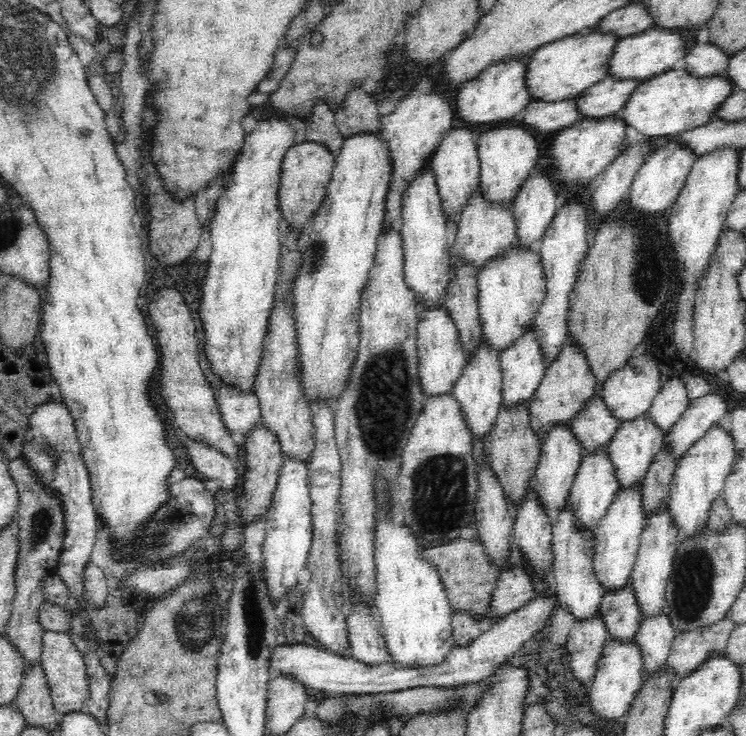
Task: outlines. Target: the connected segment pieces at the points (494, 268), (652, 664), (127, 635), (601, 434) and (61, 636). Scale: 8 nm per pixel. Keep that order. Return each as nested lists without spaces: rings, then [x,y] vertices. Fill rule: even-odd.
[[[520,242],[511,243],[510,246],[494,255],[479,268],[477,283],[482,336],[486,338],[486,341],[490,341],[498,351],[502,352],[515,338],[519,337],[519,334],[522,334],[528,325],[533,324],[536,311],[546,292],[544,265],[542,265],[542,255],[540,255],[537,245],[532,244],[532,246],[527,247],[522,246]]]
[[[664,608],[641,618],[635,640],[642,648],[645,670],[647,671],[645,675],[652,674],[660,667],[667,665],[671,643],[676,634],[672,618]]]
[[[108,595],[104,608],[94,610],[87,599],[82,605],[90,612],[90,620],[98,630],[97,650],[102,665],[107,672],[115,674],[119,659],[138,634],[140,618],[132,606],[125,604],[116,595]]]
[[[598,391],[585,402],[570,421],[579,442],[584,447],[583,453],[599,446],[609,446],[619,423],[618,417],[609,409]]]
[[[45,631],[43,652],[40,658],[50,685],[55,710],[60,716],[87,711],[90,699],[89,677],[82,652],[74,643],[73,636],[67,632]]]

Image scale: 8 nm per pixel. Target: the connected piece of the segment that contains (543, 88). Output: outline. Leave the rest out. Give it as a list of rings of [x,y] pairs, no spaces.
[[[594,25],[539,46],[532,54],[526,74],[532,99],[555,101],[578,98],[585,88],[608,75],[610,58],[620,40],[620,35]]]

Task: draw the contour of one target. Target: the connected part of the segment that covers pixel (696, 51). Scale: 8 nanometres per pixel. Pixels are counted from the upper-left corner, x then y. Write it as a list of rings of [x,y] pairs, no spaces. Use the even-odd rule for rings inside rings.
[[[702,38],[684,57],[685,69],[695,75],[722,75],[728,68],[730,57],[726,49]]]

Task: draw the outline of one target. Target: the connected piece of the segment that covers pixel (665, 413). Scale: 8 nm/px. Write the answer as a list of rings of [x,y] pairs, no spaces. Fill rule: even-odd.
[[[674,374],[661,383],[661,389],[652,399],[649,408],[654,423],[662,427],[662,431],[670,432],[673,424],[681,417],[689,403],[688,391],[683,378]]]

